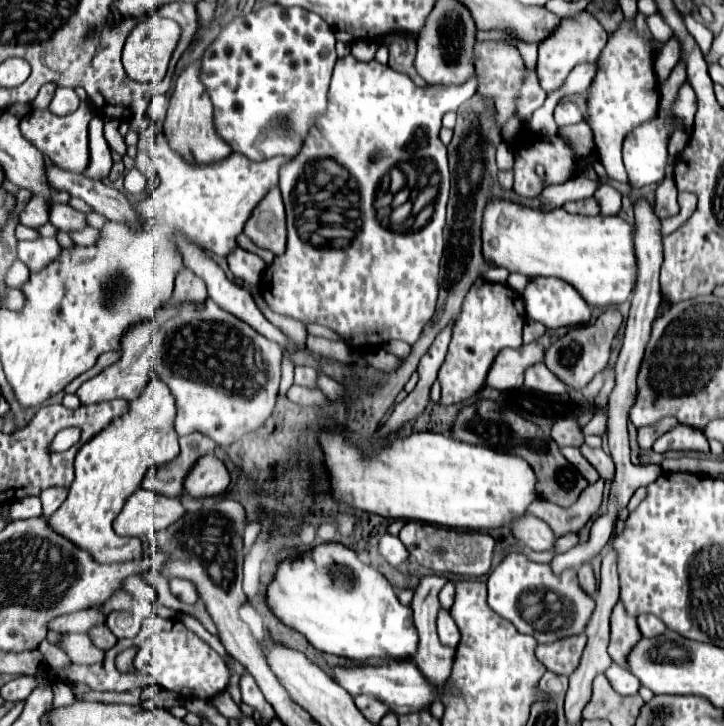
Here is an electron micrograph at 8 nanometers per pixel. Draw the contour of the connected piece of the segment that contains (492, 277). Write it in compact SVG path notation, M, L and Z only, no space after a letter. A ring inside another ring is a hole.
M490 265L488 269L483 273L483 277L485 278L485 280L488 280L488 282L502 284L506 284L508 276L508 270L496 265Z

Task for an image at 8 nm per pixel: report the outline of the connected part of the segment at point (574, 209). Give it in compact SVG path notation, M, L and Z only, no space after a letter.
M588 198L588 200L578 200L578 202L566 202L564 210L570 212L570 214L596 216L598 214L598 204L594 204L594 198Z

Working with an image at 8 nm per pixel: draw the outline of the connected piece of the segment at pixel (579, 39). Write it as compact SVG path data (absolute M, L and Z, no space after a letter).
M586 10L580 12L576 18L570 18L570 20L562 22L558 32L554 32L554 36L546 38L540 44L540 48L538 48L538 68L536 68L536 74L538 74L538 82L544 88L544 92L552 94L554 90L558 90L576 64L594 62L600 56L600 52L604 50L606 42L608 42L608 34L598 24L598 20L590 12L586 12Z

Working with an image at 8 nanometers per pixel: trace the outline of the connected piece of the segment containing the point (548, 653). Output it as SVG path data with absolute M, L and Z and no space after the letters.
M576 634L576 636L568 636L562 640L550 642L550 644L538 644L536 658L548 670L552 670L556 674L570 676L580 664L580 656L582 656L584 646L586 646L586 636Z

